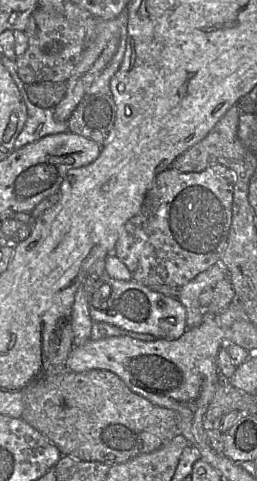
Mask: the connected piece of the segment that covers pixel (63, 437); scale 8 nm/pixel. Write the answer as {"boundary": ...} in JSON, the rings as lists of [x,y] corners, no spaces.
{"boundary":[[[66,370],[29,387],[20,417],[45,435],[62,453],[108,465],[157,450],[179,433],[179,414],[133,392],[108,370]]]}

